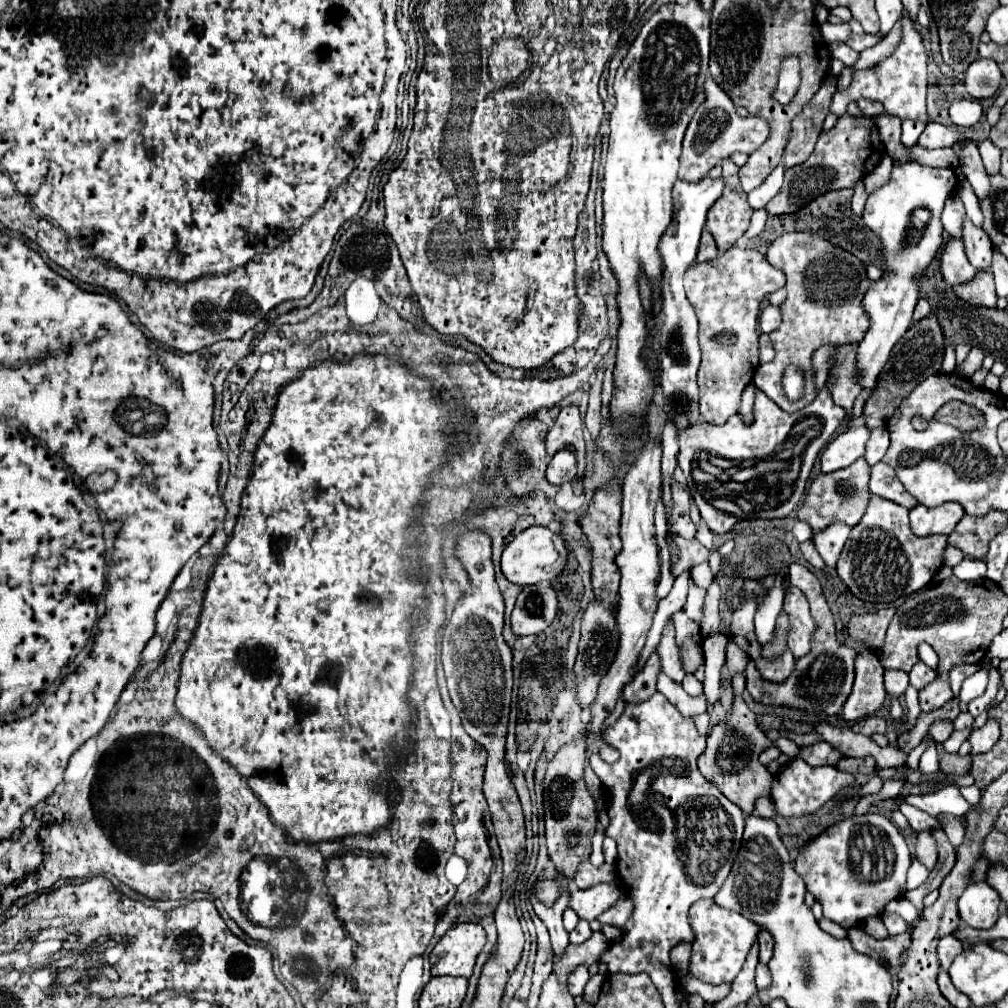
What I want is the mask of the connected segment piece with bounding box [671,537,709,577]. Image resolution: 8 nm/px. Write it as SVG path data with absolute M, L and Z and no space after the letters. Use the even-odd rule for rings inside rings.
M675 537L675 545L679 549L679 559L671 567L673 577L679 577L681 573L685 573L685 571L693 569L695 565L709 559L709 551L697 539L689 541L689 539L683 539L683 537Z

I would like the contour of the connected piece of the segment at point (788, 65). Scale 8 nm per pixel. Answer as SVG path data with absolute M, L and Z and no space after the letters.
M785 55L781 61L781 71L779 71L779 81L773 91L773 99L779 105L789 105L799 89L801 73L799 73L799 57L795 55Z

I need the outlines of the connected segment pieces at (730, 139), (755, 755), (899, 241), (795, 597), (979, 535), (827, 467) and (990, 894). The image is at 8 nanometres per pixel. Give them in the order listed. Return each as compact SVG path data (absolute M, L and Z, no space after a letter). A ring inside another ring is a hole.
M707 77L703 89L705 89L703 91L705 103L701 103L699 109L695 111L695 115L691 117L689 127L685 131L685 139L683 139L679 179L689 181L689 183L695 183L695 181L701 181L703 177L707 177L707 173L715 165L719 165L721 159L729 157L735 151L753 153L769 137L767 121L763 121L761 117L747 117L747 119L739 117L733 101L727 97L727 93L723 93L723 89L719 89L719 85L715 85L715 81L711 77Z
M735 699L731 713L711 729L707 737L707 749L699 757L697 765L701 773L711 783L715 783L717 789L729 801L737 803L741 809L755 809L755 801L759 797L769 797L769 791L771 791L773 775L759 763L759 755L771 745L773 741L767 739L767 735L759 727L757 715L749 711L743 699Z
M893 161L891 179L887 181L887 185L881 185L875 191L875 195L871 193L865 203L863 221L871 231L875 231L881 237L887 271L883 273L881 281L871 283L863 299L863 307L869 315L871 329L867 331L865 339L859 343L857 349L857 381L861 389L875 389L877 375L881 373L893 345L903 337L903 333L911 325L913 309L919 299L919 289L915 285L915 279L925 273L927 265L933 261L937 249L943 243L941 211L945 205L945 197L949 195L951 189L955 189L955 185L957 177L953 169L923 167L917 161L907 161L907 163ZM915 209L929 209L933 213L933 219L929 219L923 231L915 229L911 223L911 215Z
M789 587L785 593L783 611L789 615L789 649L795 657L801 657L811 647L815 621L809 613L809 603L797 587Z
M991 511L987 517L971 517L965 515L951 535L947 535L947 543L961 549L965 555L983 559L989 547L989 541L1007 527L1007 513Z
M865 425L847 429L845 433L837 435L821 455L821 473L833 473L839 469L845 469L855 459L863 457L865 443L869 439L871 431L865 429Z
M985 881L967 885L959 897L959 917L973 929L991 929L999 919L1001 897Z

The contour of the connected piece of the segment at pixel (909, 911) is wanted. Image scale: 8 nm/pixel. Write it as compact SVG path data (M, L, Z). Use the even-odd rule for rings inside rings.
M901 897L901 899L897 899L897 901L891 901L891 903L887 905L887 911L899 913L907 923L915 923L915 921L921 917L921 913L915 911L913 903L909 903L905 897Z

